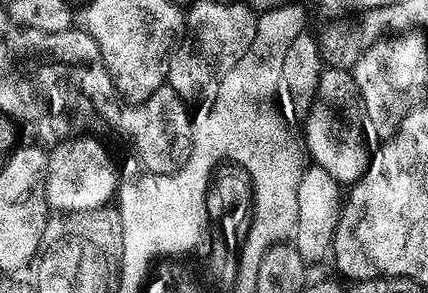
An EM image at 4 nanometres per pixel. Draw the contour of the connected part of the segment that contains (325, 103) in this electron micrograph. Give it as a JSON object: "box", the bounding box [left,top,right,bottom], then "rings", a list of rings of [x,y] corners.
{"box":[304,66,370,186],"rings":[[[332,66],[323,68],[317,93],[306,116],[304,145],[314,156],[315,164],[325,168],[341,186],[351,186],[363,175],[370,162],[370,153],[369,150],[366,151],[362,133],[366,119],[351,70]]]}

